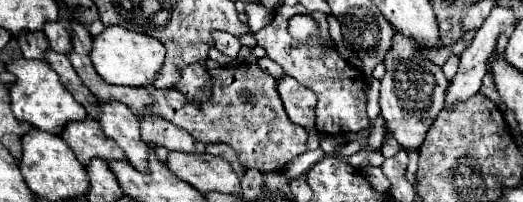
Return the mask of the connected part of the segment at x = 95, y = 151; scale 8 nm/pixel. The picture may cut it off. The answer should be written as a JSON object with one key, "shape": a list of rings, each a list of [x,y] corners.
{"shape":[[[82,120],[82,122],[68,122],[62,128],[60,138],[74,150],[76,158],[86,166],[92,158],[102,160],[124,160],[122,148],[112,140],[106,138],[100,124],[96,120]]]}

